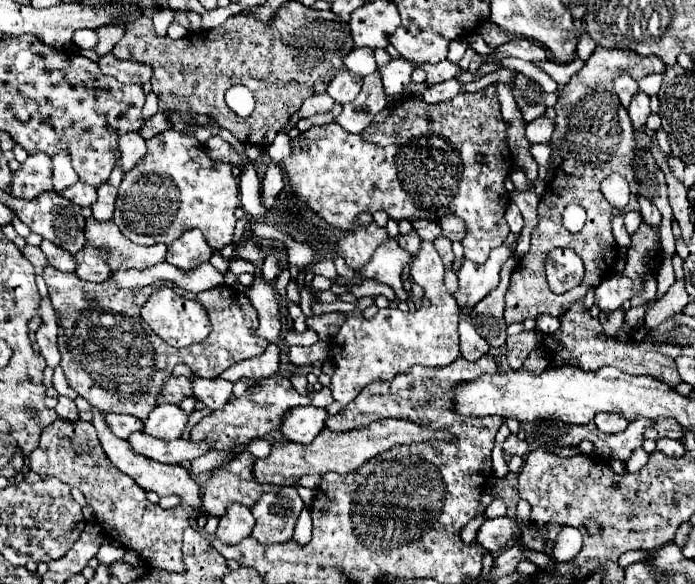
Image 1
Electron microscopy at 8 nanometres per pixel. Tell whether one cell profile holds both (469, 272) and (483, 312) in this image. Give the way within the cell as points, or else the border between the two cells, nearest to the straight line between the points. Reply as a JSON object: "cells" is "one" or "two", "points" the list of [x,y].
{"cells":"two","points":[[470,309],[474,308],[476,303],[487,297],[488,293],[498,286],[501,270],[505,268]]}

